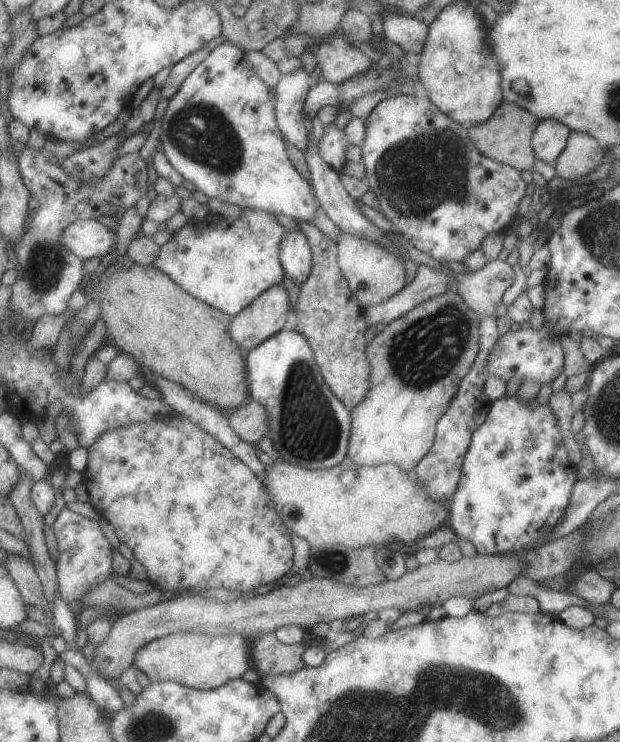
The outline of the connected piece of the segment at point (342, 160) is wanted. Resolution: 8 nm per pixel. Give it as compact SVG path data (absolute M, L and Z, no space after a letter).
M335 122L324 126L324 132L319 140L322 157L337 172L342 172L347 162L347 148L351 141L347 133L339 128Z

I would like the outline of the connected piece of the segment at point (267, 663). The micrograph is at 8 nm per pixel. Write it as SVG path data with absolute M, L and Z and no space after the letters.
M265 633L251 640L252 664L262 677L293 674L304 669L305 644L283 644L275 633Z

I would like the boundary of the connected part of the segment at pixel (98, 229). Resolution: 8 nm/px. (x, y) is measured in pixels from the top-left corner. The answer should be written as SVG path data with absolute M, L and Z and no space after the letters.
M81 219L69 223L62 232L62 245L84 261L102 258L114 247L116 232L102 219Z

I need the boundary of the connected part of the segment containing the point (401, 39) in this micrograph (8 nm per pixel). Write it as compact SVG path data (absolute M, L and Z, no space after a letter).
M406 14L383 18L385 36L399 45L407 55L419 59L424 53L430 35L430 25Z

